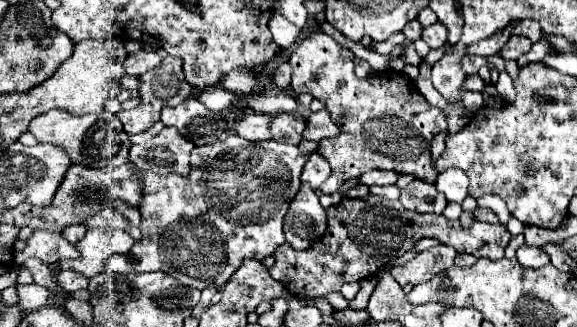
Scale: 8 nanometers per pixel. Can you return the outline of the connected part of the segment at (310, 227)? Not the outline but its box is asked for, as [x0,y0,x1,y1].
[284,183,326,249]

